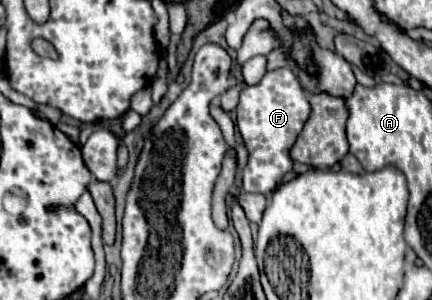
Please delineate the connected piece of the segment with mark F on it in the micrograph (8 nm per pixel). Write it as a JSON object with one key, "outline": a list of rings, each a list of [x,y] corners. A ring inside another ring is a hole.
{"outline":[[[277,68],[267,72],[259,84],[245,86],[241,90],[241,98],[235,112],[239,134],[243,136],[245,148],[249,152],[249,160],[243,170],[243,190],[269,194],[293,168],[289,150],[293,148],[293,142],[297,140],[301,128],[311,114],[311,104],[305,96],[305,90],[301,90],[301,84],[297,82],[293,70]]]}

